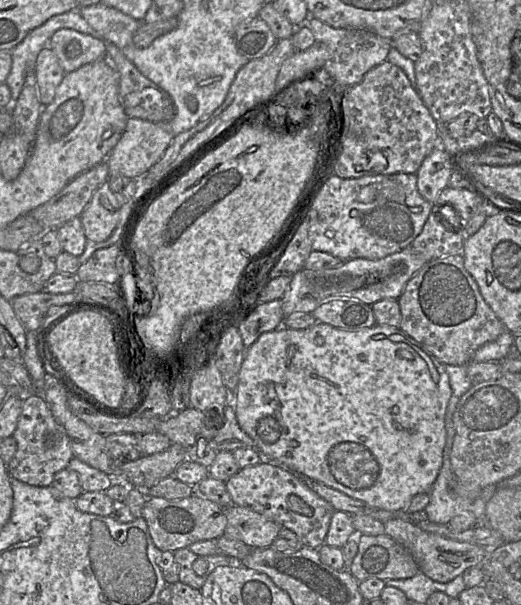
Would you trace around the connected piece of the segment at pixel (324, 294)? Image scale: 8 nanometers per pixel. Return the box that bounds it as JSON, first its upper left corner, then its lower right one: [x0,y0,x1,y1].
[281,245,427,317]

